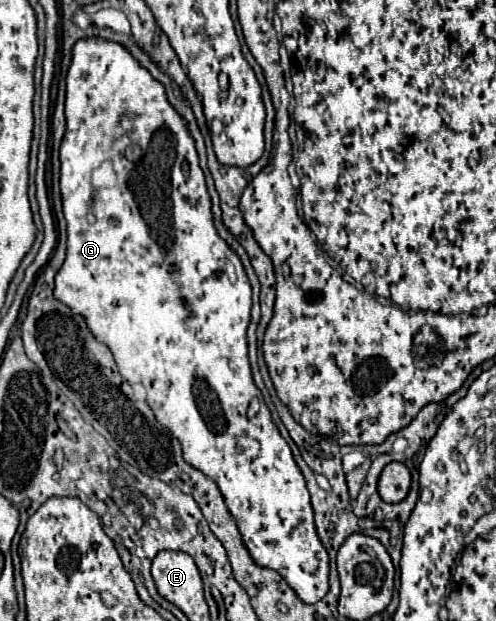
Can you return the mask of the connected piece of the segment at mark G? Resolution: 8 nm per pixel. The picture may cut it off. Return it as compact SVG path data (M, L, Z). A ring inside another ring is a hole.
M90 37L90 39L76 41L76 45L72 49L72 63L70 63L68 75L66 75L66 109L64 109L64 113L66 113L66 133L64 133L64 139L60 145L60 161L62 161L60 191L62 191L64 217L68 221L68 241L66 241L64 265L60 267L60 271L54 277L54 281L56 281L54 297L58 301L62 301L64 305L68 305L74 313L78 313L86 319L92 335L100 343L106 343L110 347L120 375L130 385L140 383L146 387L146 393L148 393L146 401L148 401L150 409L154 411L154 417L166 429L170 429L170 433L180 441L184 461L190 463L194 469L202 471L208 479L212 479L218 485L218 489L226 501L226 507L228 507L230 515L234 517L234 521L240 529L240 535L244 539L244 545L248 547L254 563L260 567L268 567L268 569L278 571L304 603L308 603L308 605L318 603L328 593L328 569L330 569L328 551L322 545L322 541L318 539L318 533L314 527L314 511L310 505L310 493L306 489L304 475L302 475L300 467L296 465L288 443L282 439L278 427L272 423L270 411L262 401L262 393L254 385L254 379L252 379L252 371L250 371L250 363L248 363L248 339L246 339L246 329L250 325L250 309L252 309L252 287L250 287L250 281L246 277L246 271L244 271L240 257L228 247L228 243L218 235L218 231L214 227L212 201L210 201L210 195L206 189L204 173L202 173L200 163L198 163L194 139L188 131L188 123L168 103L166 87L160 81L156 81L130 55L130 51L124 45L114 43L114 41L106 41L102 37ZM128 147L130 147L130 151L136 151L136 157L130 159L126 155ZM104 161L112 161L118 181L110 189L102 189L102 191L98 189L96 191L90 183L90 173L92 173L92 169L100 167ZM254 399L260 401L260 407L258 407L258 413L254 417L248 417L248 409L250 409L250 403Z

